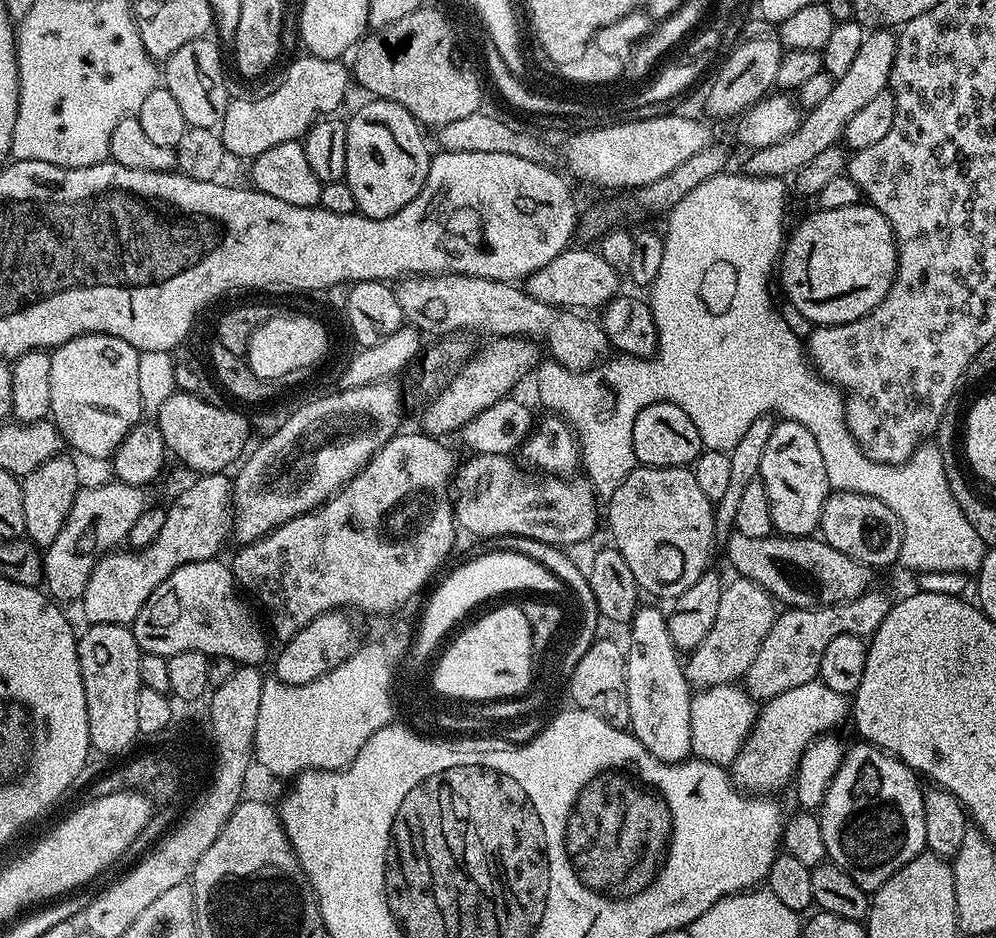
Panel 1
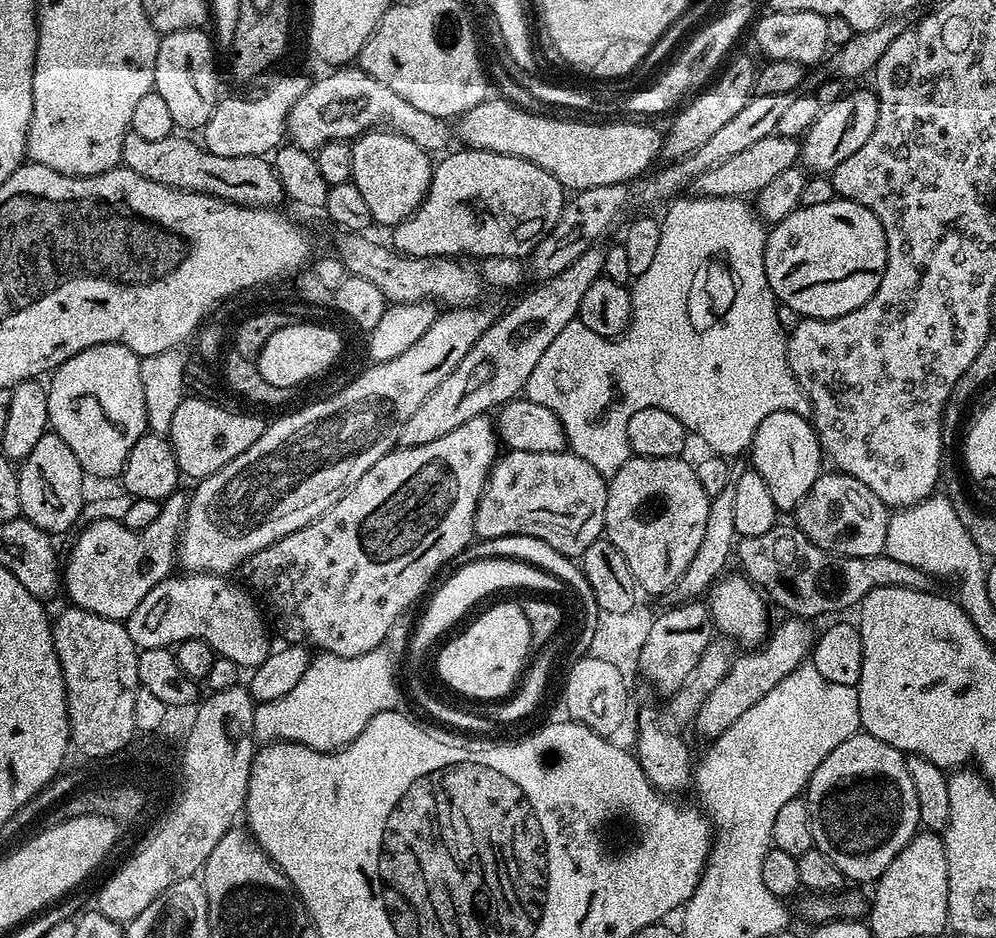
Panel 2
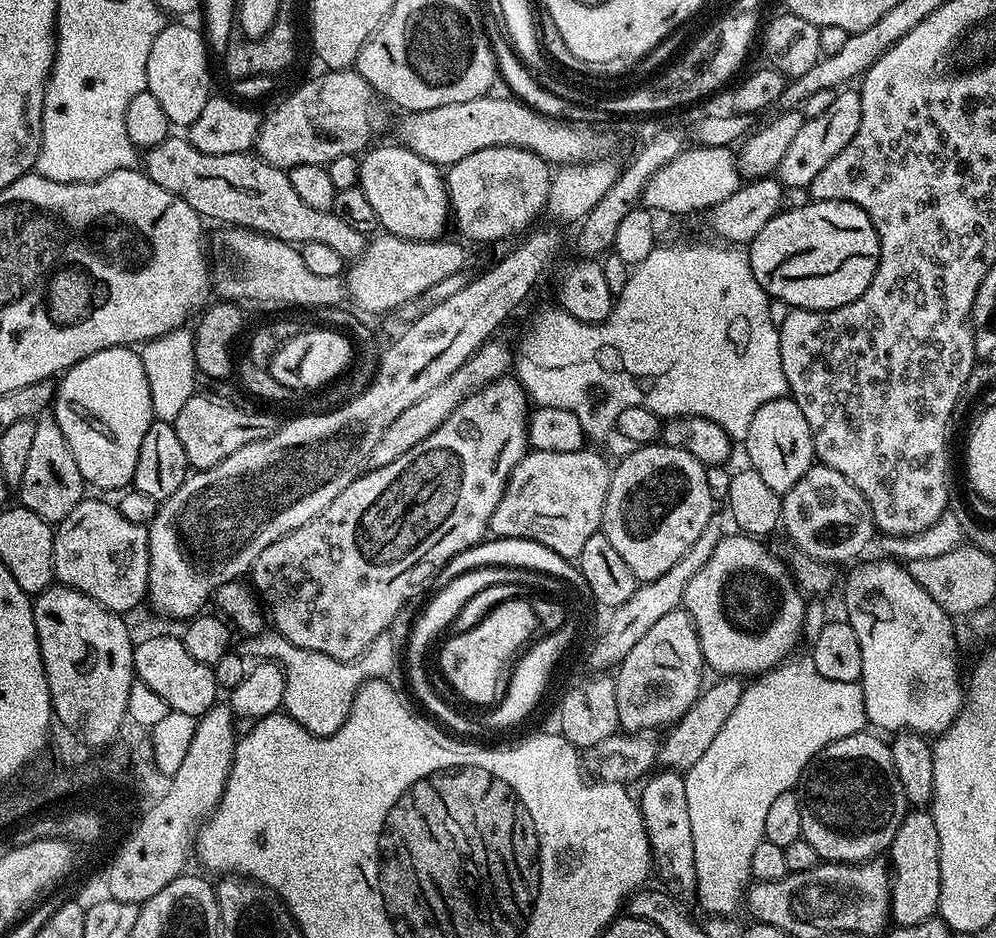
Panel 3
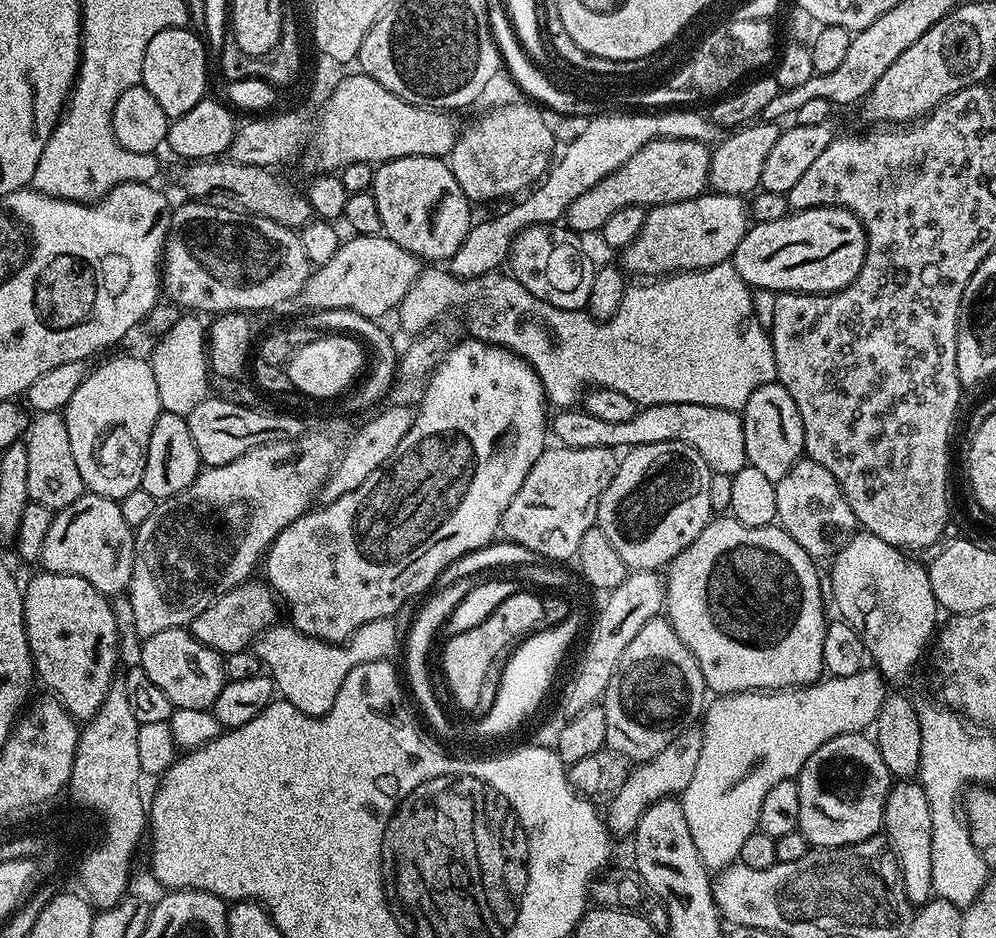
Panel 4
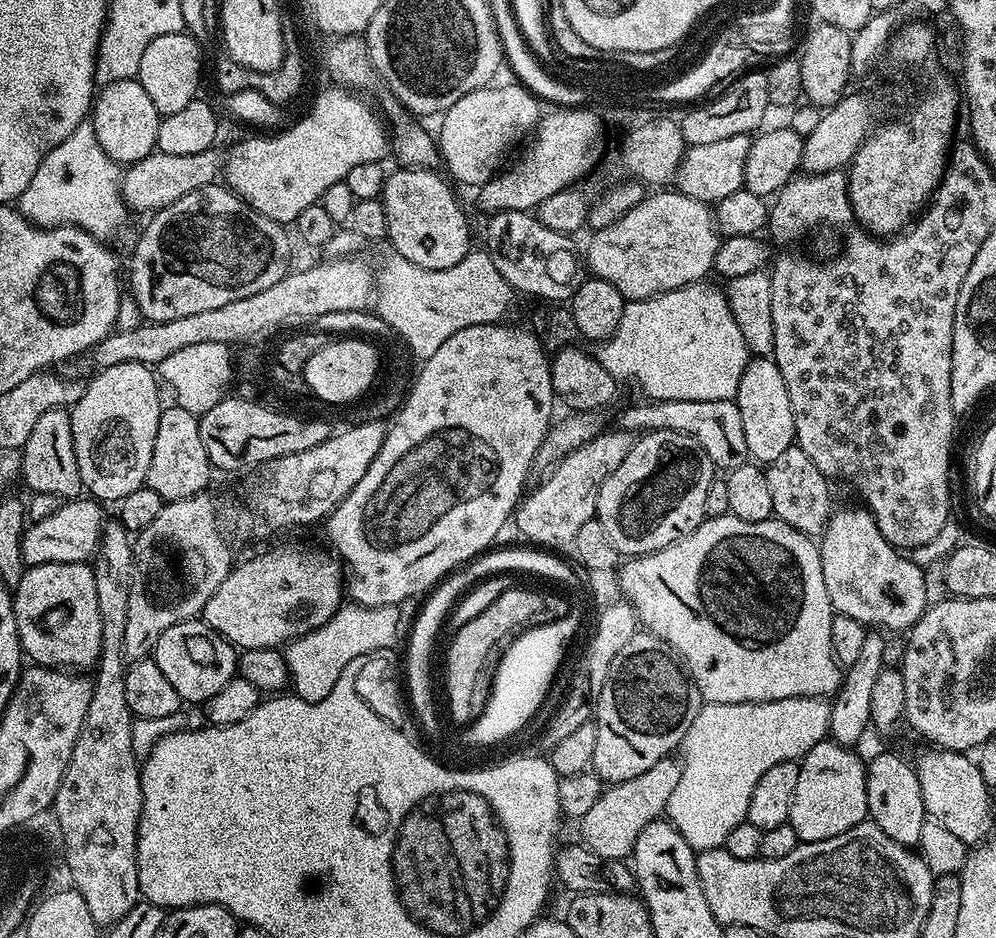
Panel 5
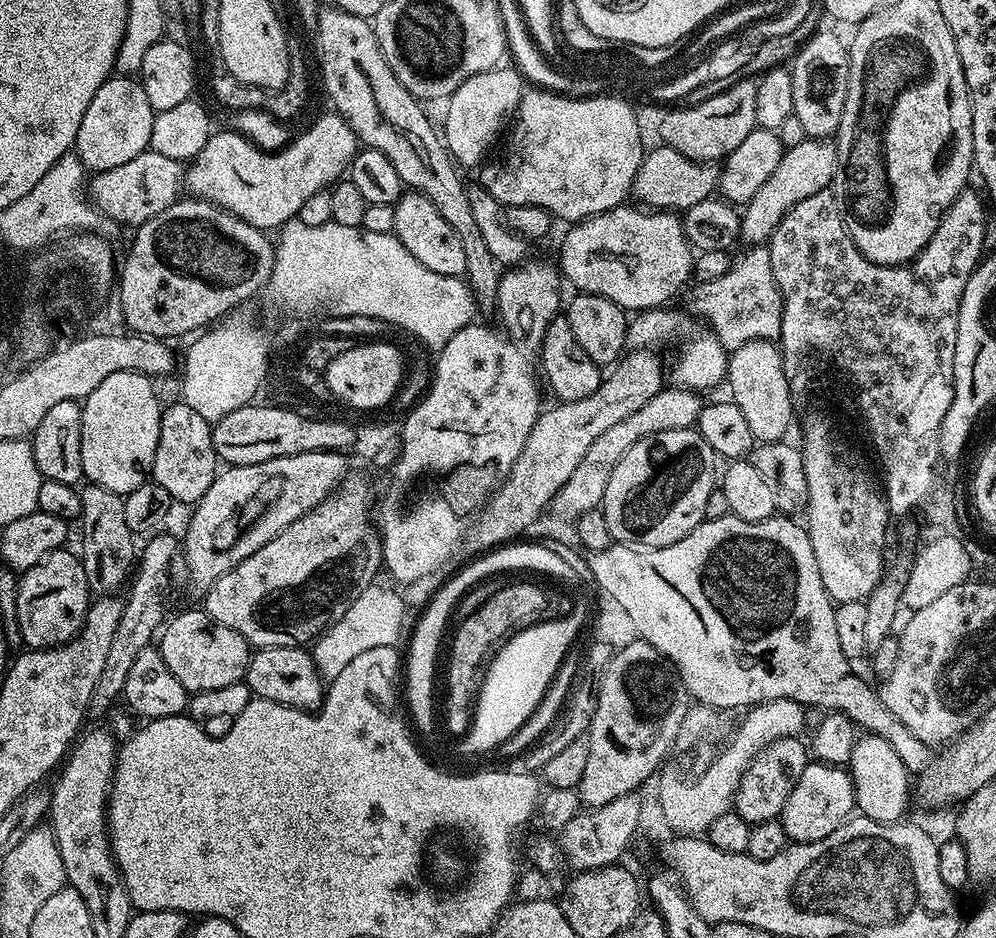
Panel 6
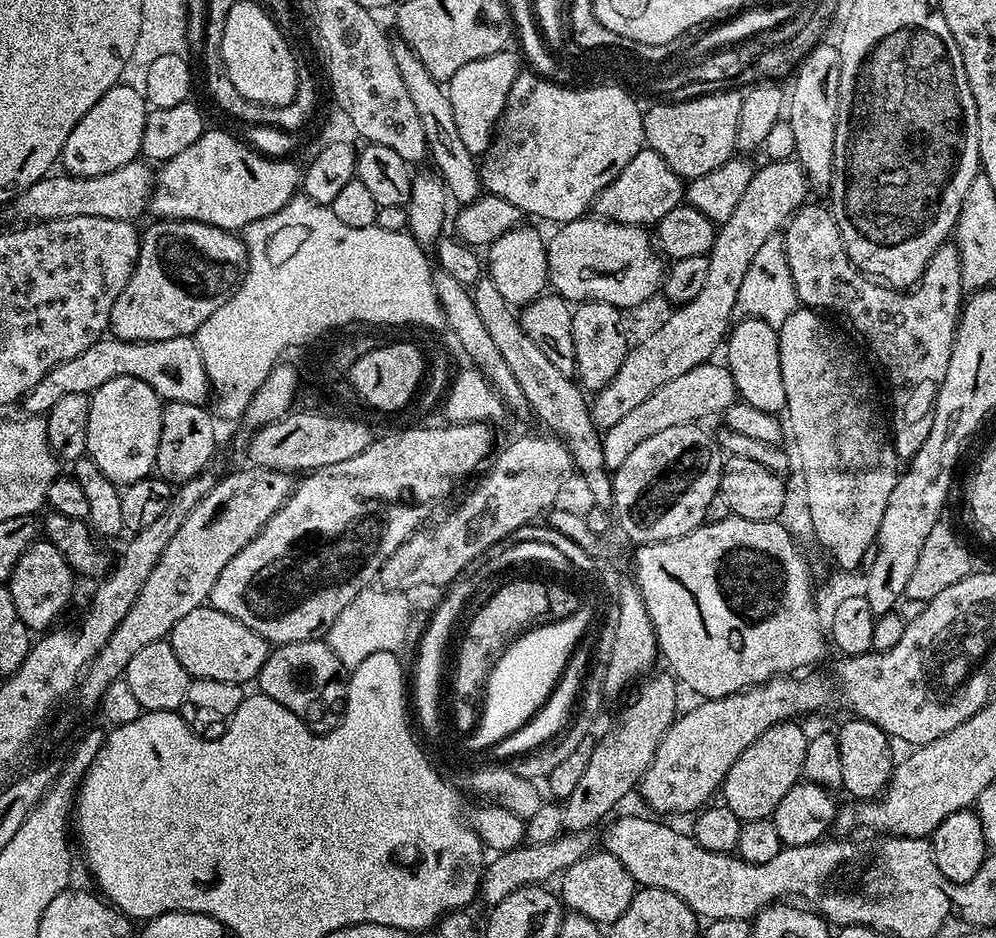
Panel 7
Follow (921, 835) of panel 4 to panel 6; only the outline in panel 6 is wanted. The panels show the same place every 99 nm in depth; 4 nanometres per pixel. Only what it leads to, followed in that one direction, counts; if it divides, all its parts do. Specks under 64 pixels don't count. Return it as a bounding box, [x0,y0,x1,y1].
[846,734,910,824]

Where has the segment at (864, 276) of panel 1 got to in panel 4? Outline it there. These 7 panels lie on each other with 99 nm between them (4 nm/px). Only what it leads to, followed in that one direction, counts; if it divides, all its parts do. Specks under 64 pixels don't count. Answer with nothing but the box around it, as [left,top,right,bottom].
[730,208,868,296]

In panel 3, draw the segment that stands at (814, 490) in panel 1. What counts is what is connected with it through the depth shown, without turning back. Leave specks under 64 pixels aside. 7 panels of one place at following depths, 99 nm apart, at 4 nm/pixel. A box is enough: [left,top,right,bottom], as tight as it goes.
[742,398,814,494]

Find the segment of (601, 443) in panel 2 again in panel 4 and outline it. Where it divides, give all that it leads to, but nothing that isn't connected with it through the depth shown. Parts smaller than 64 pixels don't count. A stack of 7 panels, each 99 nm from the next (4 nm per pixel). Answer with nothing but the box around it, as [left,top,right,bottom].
[398,262,776,412]

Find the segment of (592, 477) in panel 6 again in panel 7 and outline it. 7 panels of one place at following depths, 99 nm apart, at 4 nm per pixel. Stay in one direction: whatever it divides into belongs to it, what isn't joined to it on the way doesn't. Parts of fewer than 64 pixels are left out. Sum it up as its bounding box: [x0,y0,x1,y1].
[602,362,738,470]

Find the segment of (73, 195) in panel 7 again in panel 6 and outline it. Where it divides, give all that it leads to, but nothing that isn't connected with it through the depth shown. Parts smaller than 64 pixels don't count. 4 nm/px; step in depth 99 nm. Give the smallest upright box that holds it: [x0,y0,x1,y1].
[86,150,186,226]

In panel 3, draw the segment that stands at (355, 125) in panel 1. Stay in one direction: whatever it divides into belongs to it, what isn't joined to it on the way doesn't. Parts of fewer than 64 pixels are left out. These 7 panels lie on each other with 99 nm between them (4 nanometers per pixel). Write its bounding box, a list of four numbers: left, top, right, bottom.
[360,142,450,240]

